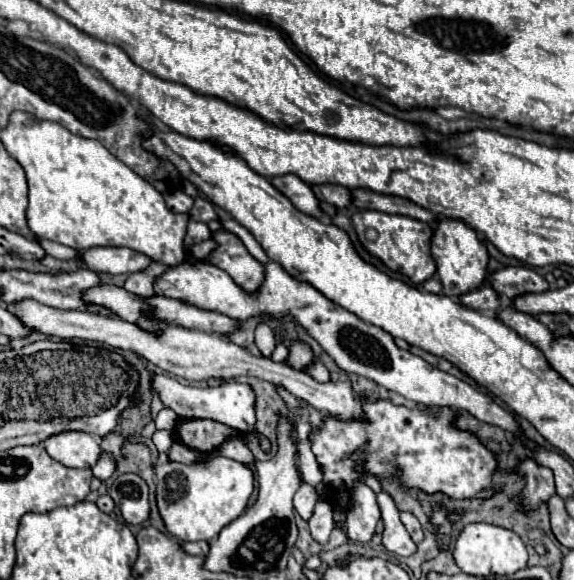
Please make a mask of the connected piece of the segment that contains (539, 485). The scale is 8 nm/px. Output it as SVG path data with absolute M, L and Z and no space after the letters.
M526 460L522 462L520 472L524 474L526 480L526 488L524 488L526 508L538 508L540 502L546 502L552 494L556 494L554 476L550 468L538 466L534 460Z

